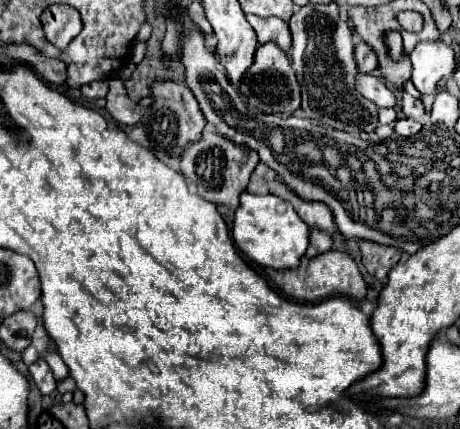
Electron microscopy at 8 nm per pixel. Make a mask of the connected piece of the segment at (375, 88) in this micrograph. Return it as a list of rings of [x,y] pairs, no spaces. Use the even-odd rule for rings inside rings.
[[[361,73],[355,77],[355,89],[373,101],[377,107],[393,107],[395,105],[395,93],[385,85],[381,77]]]

